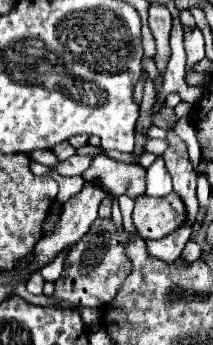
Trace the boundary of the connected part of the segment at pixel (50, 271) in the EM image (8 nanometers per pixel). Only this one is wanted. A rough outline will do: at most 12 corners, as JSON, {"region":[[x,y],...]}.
{"region":[[69,248],[61,250],[53,262],[39,270],[49,282],[61,276]]}

